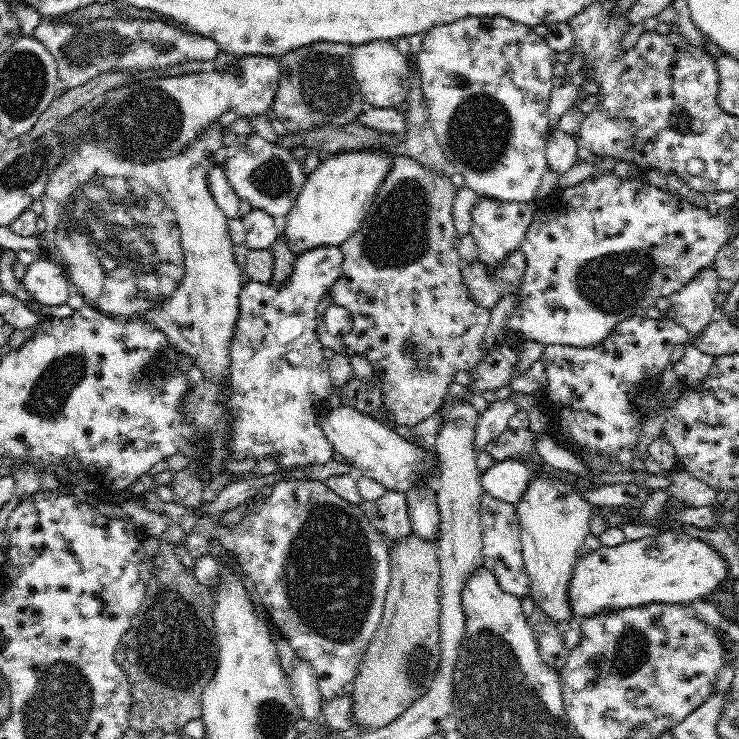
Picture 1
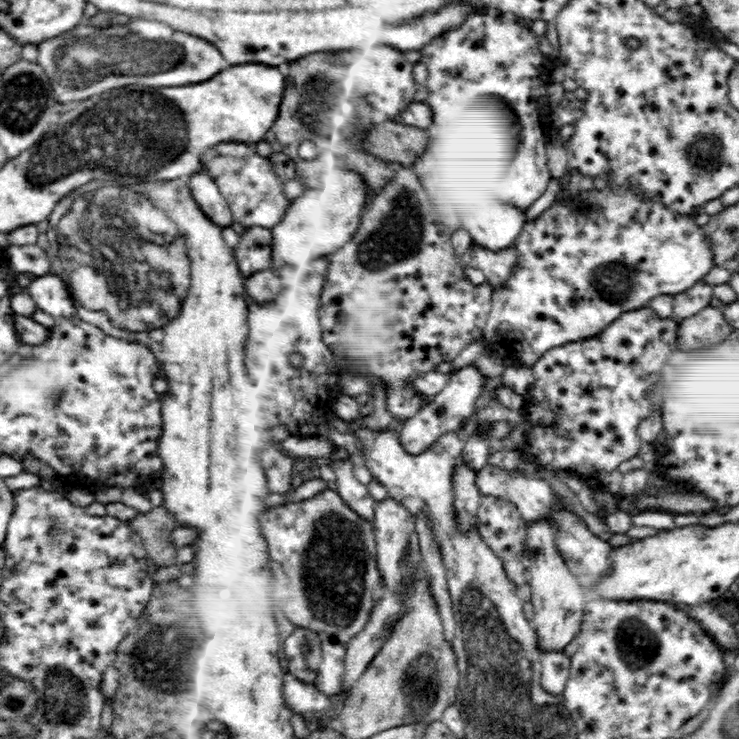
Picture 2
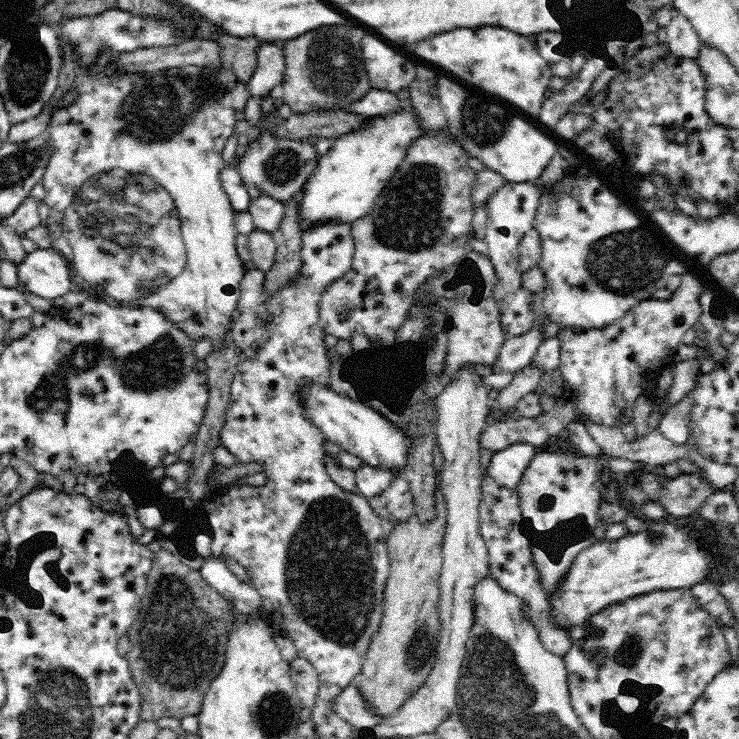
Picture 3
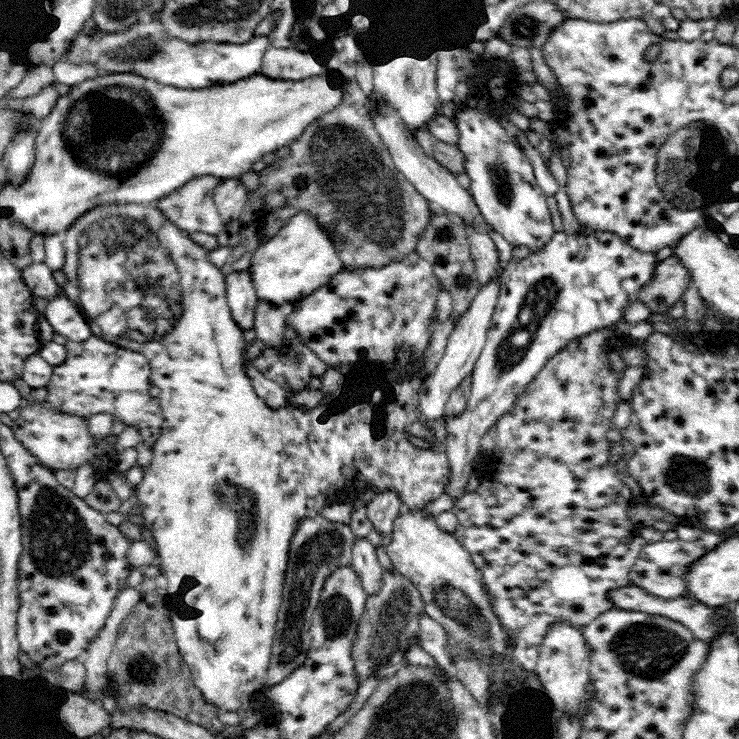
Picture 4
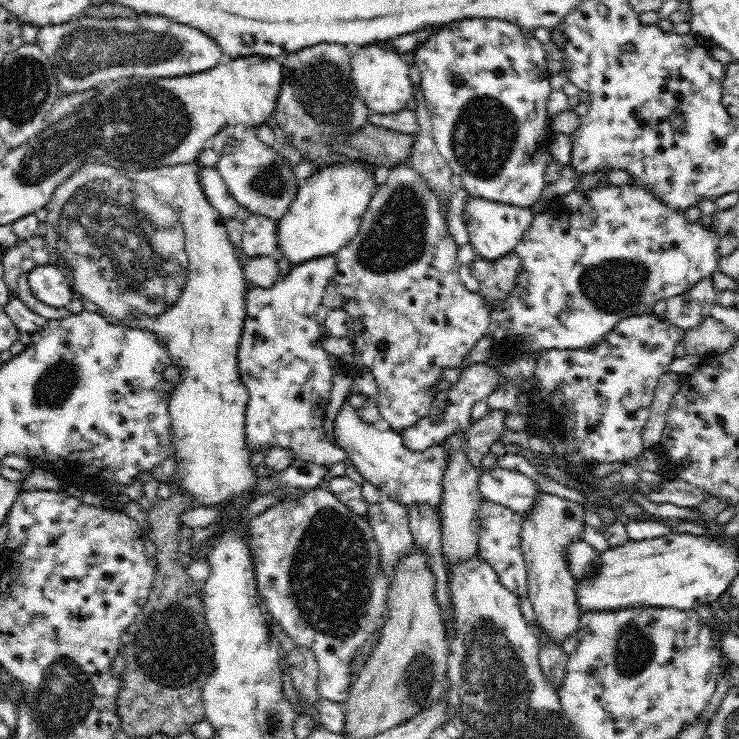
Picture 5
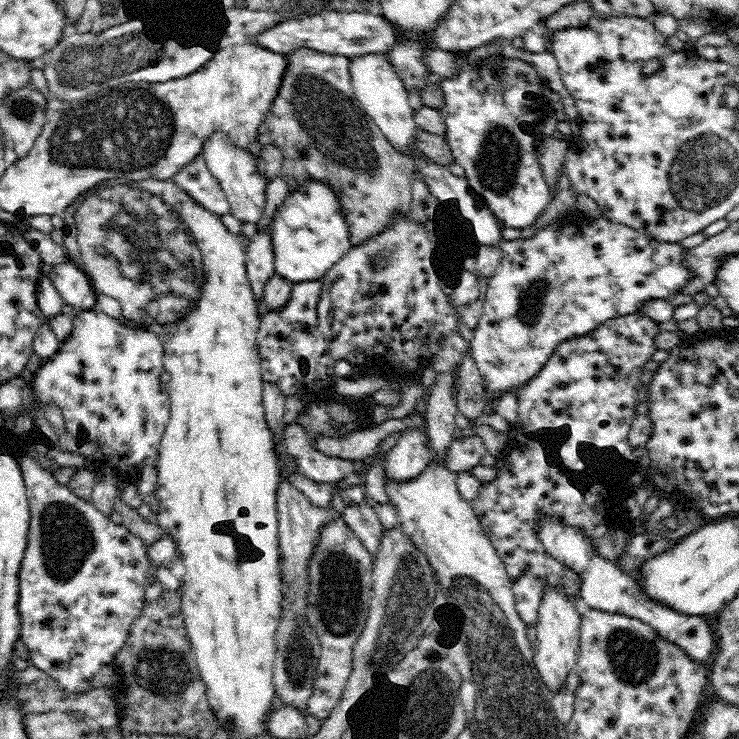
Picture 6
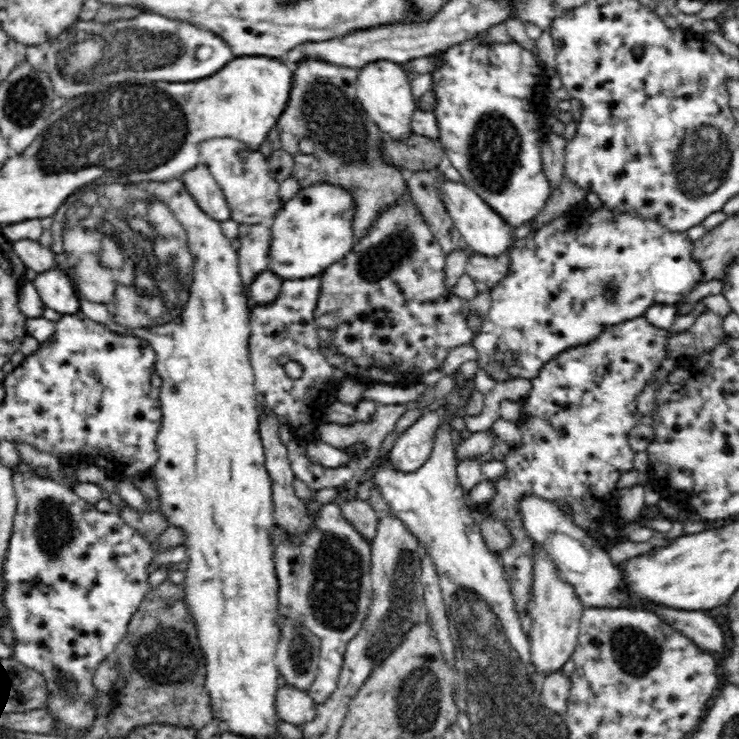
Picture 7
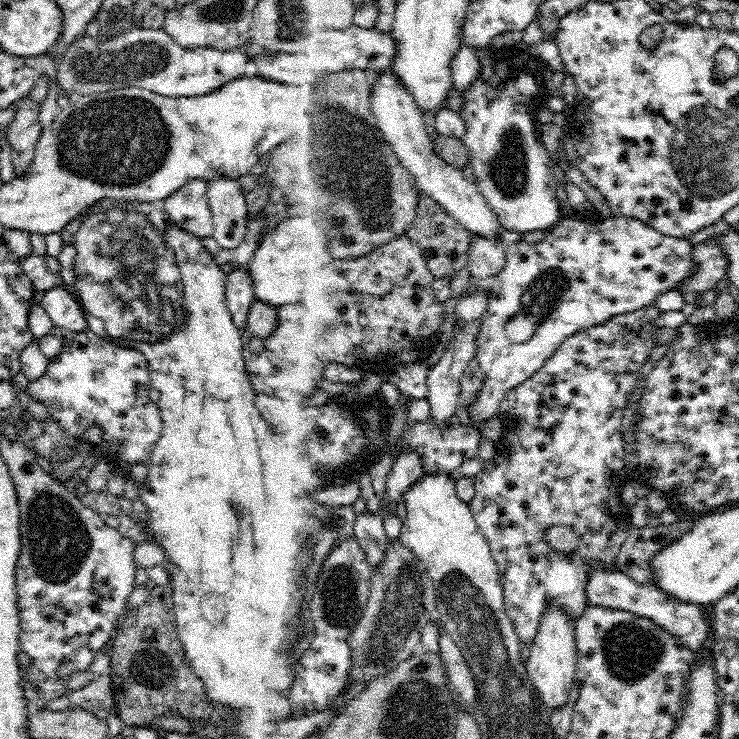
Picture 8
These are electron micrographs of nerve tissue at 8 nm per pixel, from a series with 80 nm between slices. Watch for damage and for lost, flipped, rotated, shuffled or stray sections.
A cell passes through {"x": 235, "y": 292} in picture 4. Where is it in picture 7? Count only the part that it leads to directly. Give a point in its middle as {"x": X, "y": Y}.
{"x": 254, "y": 254}

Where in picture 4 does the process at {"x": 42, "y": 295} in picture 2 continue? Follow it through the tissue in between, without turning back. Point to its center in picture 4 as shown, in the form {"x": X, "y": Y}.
{"x": 67, "y": 318}

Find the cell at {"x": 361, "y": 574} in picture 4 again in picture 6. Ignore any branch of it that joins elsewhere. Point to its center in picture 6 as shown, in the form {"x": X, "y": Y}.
{"x": 363, "y": 521}

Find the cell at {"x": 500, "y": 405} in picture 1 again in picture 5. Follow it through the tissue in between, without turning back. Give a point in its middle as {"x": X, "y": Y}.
{"x": 483, "y": 434}

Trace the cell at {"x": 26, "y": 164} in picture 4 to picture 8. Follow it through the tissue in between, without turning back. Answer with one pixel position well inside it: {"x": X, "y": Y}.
{"x": 23, "y": 133}

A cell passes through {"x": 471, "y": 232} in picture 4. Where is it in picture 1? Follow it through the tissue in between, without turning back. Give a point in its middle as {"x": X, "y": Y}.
{"x": 486, "y": 289}

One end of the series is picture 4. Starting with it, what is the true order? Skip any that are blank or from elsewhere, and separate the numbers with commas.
4, 8, 6, 7, 2, 5, 1, 3

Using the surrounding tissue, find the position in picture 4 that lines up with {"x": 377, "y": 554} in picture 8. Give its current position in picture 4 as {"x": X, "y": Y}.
{"x": 367, "y": 568}

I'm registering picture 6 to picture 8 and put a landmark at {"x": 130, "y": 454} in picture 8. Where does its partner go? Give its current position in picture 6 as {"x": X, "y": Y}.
{"x": 137, "y": 451}

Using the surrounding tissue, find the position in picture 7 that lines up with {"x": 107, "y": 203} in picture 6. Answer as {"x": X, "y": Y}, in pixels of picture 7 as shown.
{"x": 102, "y": 208}

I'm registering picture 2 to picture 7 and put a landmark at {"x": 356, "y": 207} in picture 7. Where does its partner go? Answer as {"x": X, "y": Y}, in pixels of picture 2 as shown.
{"x": 358, "y": 200}

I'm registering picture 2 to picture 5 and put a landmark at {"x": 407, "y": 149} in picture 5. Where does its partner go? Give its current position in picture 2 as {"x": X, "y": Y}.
{"x": 409, "y": 142}

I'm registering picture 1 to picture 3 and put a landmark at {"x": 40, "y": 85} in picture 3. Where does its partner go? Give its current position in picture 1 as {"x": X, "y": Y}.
{"x": 34, "y": 94}

